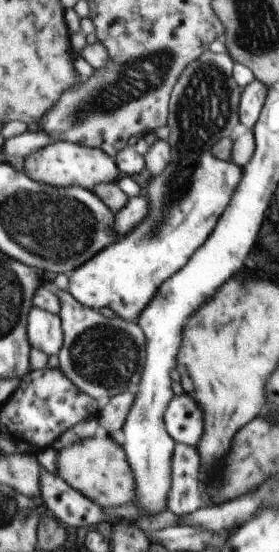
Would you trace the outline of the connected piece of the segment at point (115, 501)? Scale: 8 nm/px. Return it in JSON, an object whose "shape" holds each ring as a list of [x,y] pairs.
{"shape":[[[109,435],[77,440],[64,447],[58,455],[58,474],[73,489],[80,491],[99,507],[119,507],[135,501],[136,479],[126,448]]]}

